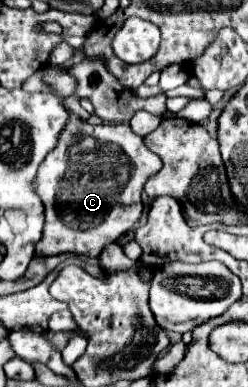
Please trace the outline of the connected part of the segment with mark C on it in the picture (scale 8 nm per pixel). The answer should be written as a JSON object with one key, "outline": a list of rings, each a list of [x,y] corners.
{"outline":[[[68,111],[68,123],[58,137],[58,145],[46,155],[36,175],[36,191],[46,207],[46,223],[42,239],[36,243],[36,255],[80,253],[96,259],[104,245],[114,243],[128,229],[136,227],[142,215],[142,187],[148,177],[160,171],[160,167],[160,157],[152,153],[142,137],[132,133],[130,127],[88,125],[82,117]]]}

